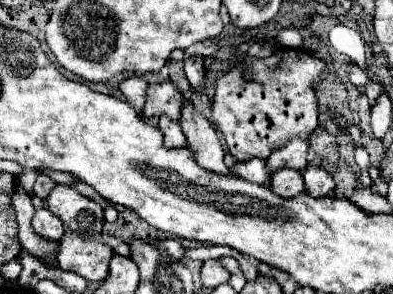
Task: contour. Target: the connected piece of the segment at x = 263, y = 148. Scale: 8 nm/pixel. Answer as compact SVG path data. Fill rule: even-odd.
M278 48L272 56L266 58L252 58L246 54L242 58L232 58L228 72L216 82L216 94L212 100L212 122L220 130L228 152L238 162L246 162L250 158L266 160L270 152L282 148L294 138L308 140L310 134L318 128L318 98L314 92L314 80L322 76L324 70L328 70L326 60L294 48ZM246 72L252 72L252 80L244 78Z

